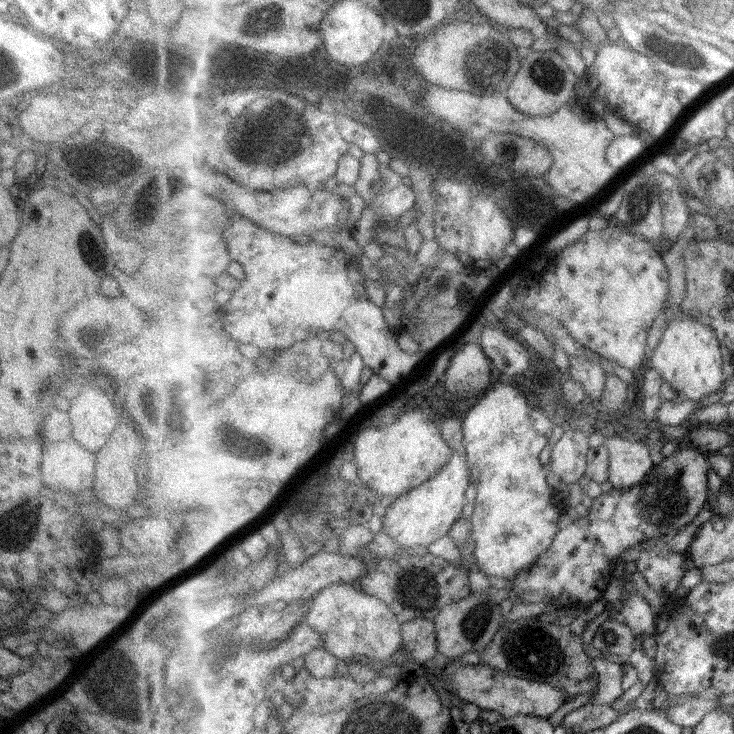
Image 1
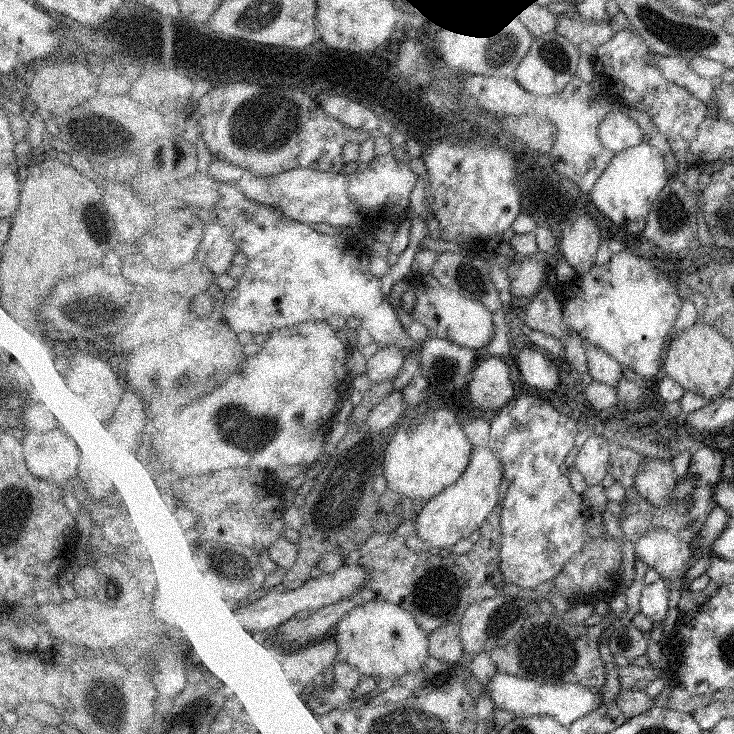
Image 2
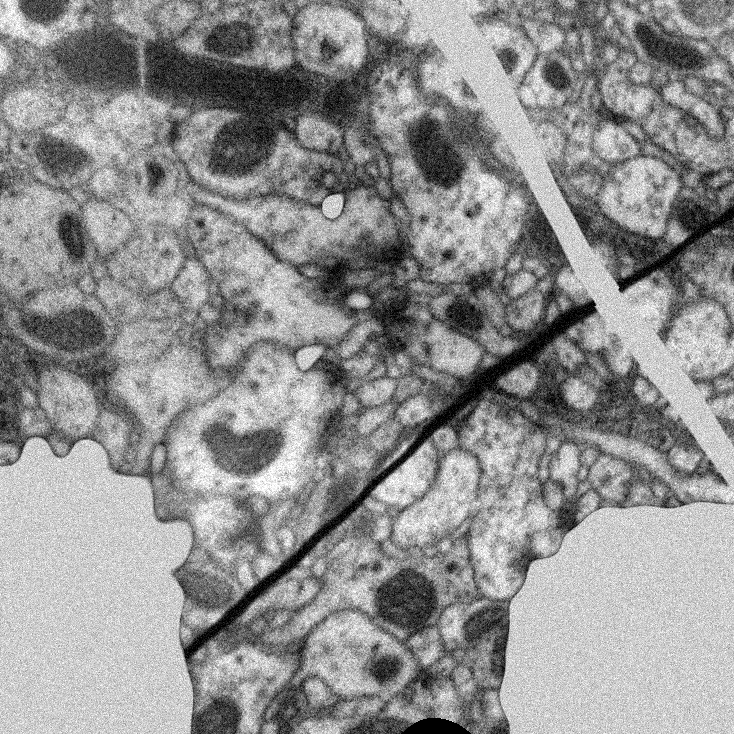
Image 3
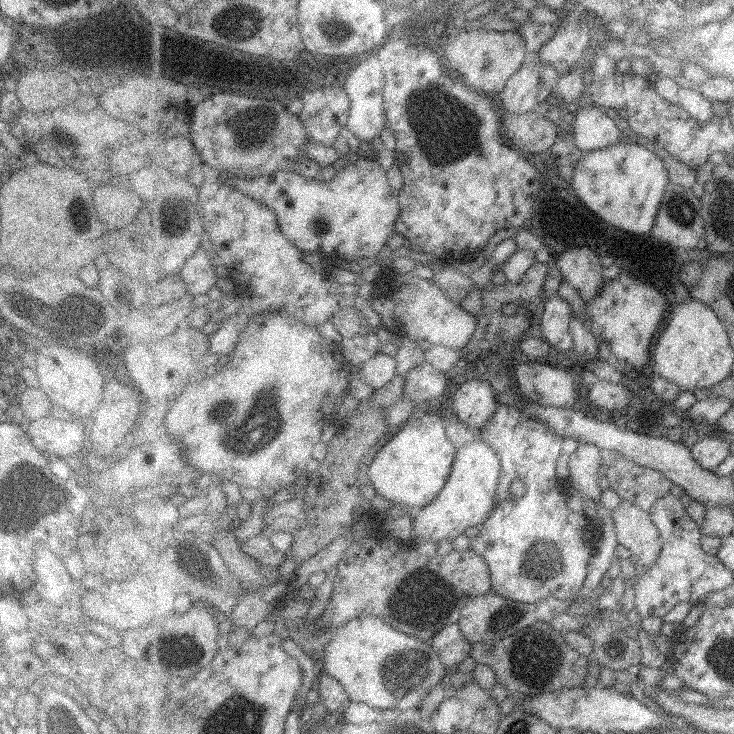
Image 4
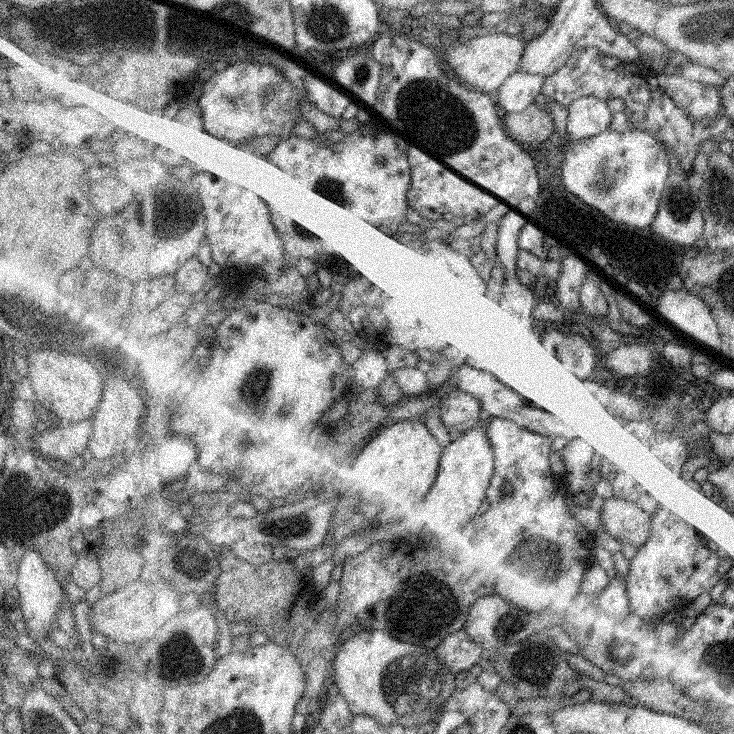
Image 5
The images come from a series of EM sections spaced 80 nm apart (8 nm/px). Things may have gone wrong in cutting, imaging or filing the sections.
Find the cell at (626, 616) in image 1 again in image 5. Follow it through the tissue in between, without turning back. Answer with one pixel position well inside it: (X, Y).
(672, 571)

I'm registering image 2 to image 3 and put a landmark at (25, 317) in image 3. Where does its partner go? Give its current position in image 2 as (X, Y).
(42, 297)

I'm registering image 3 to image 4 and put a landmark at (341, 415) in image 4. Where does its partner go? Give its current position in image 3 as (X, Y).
(343, 430)

